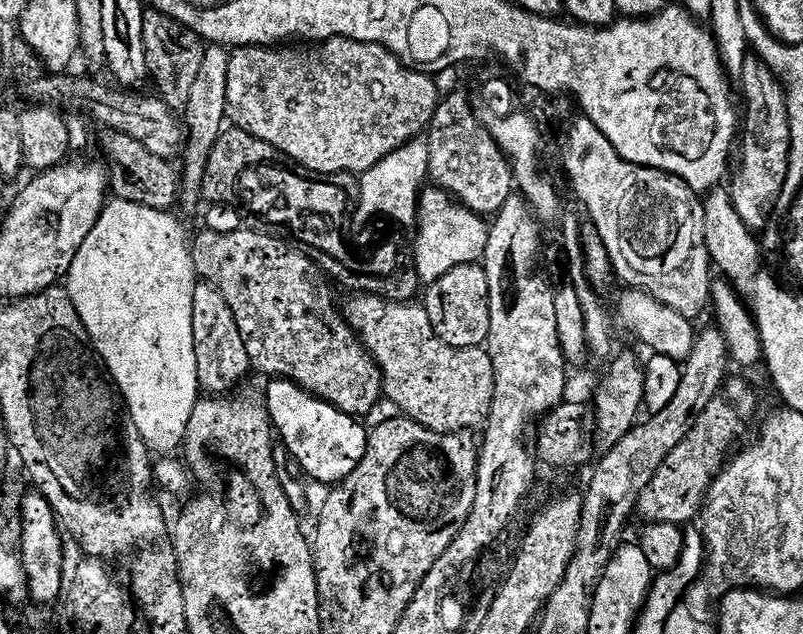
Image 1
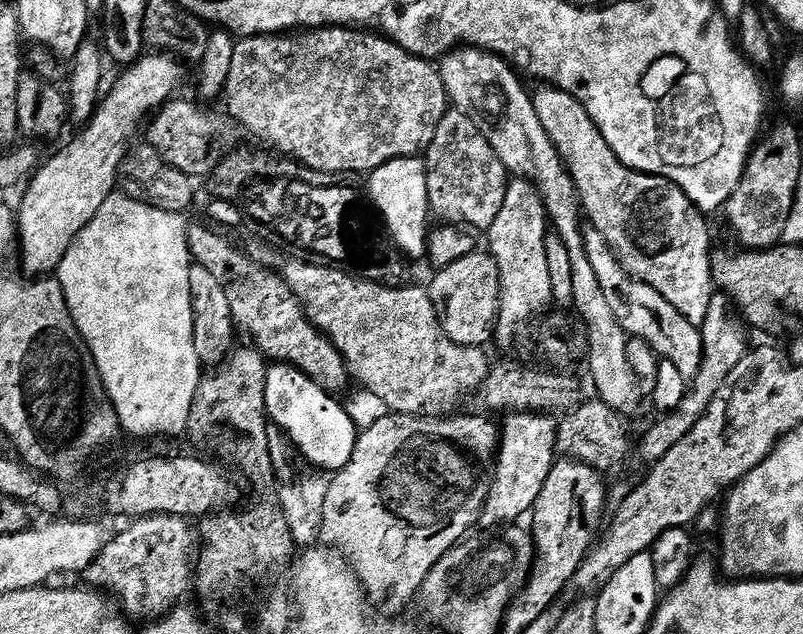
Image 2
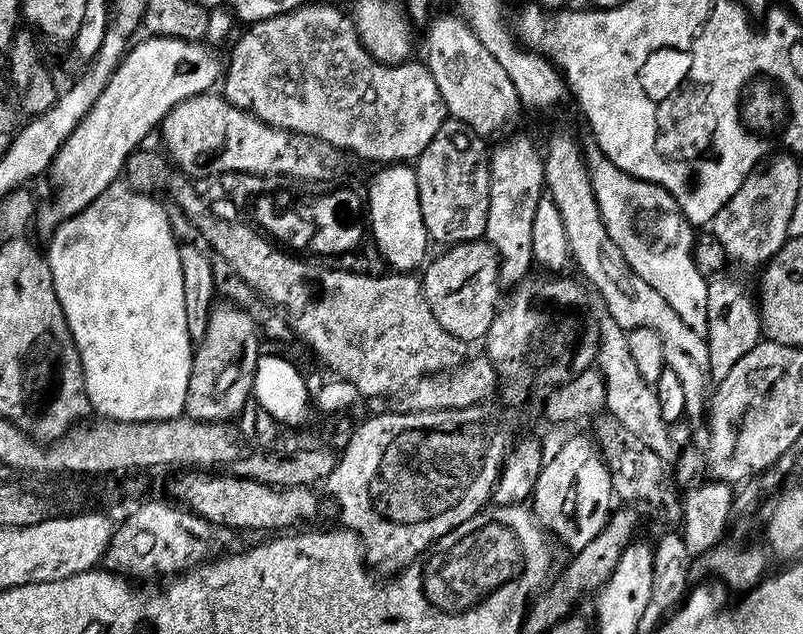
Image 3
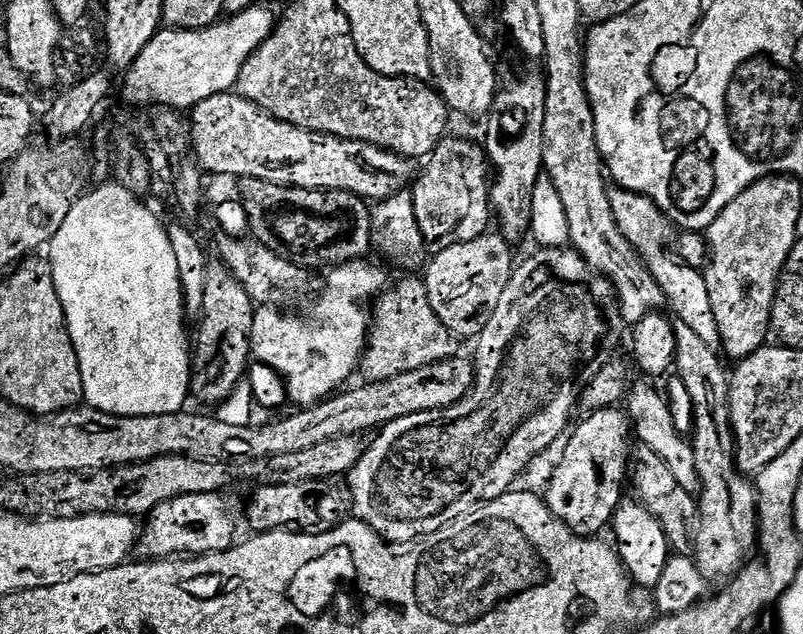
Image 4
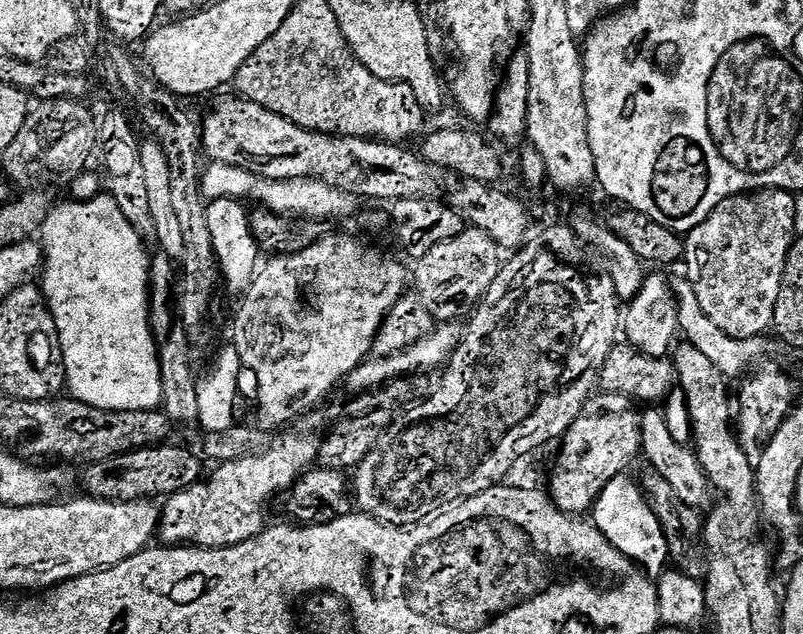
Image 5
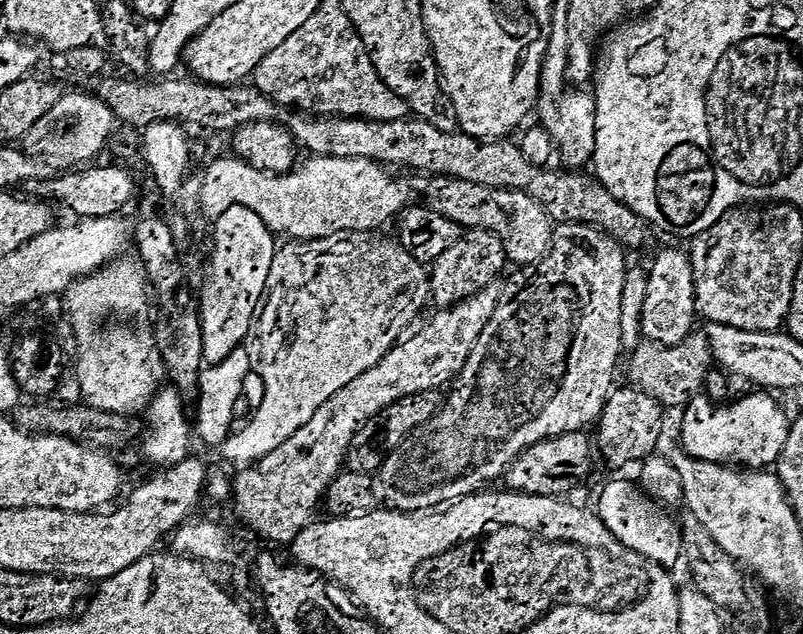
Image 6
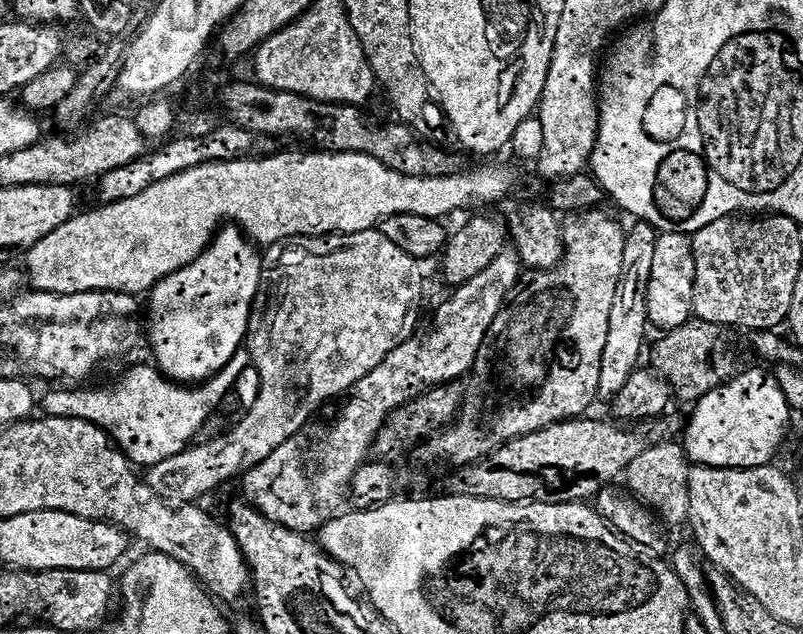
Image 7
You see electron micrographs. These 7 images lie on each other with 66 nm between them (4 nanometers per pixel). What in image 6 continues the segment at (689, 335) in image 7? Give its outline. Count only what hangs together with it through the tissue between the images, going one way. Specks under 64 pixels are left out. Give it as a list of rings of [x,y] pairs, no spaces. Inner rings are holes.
[[[698,332],[692,333],[682,344],[674,346],[661,345],[647,340],[641,341],[641,344],[634,348],[629,356],[629,383],[653,396],[668,410],[670,408],[683,409],[695,397],[701,395],[714,366],[710,342],[705,335]]]

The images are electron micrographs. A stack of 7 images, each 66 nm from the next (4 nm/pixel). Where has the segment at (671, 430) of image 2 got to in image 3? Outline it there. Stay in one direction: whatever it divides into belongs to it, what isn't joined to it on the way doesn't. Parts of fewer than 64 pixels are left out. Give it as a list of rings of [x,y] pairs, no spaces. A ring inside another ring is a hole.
[[[724,278],[713,279],[708,286],[710,322],[706,337],[710,352],[710,366],[712,367],[711,379],[716,382],[724,380],[726,374],[730,374],[730,370],[734,370],[734,366],[738,366],[738,362],[742,362],[742,358],[746,358],[746,354],[750,354],[750,350],[754,350],[761,344],[764,336],[764,323],[760,320],[760,305],[754,295],[753,285],[751,288],[744,280],[720,279]]]

